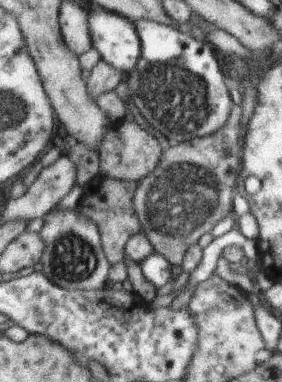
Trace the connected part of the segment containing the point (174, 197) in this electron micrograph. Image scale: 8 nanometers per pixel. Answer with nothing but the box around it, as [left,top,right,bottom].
[132,104,243,272]

